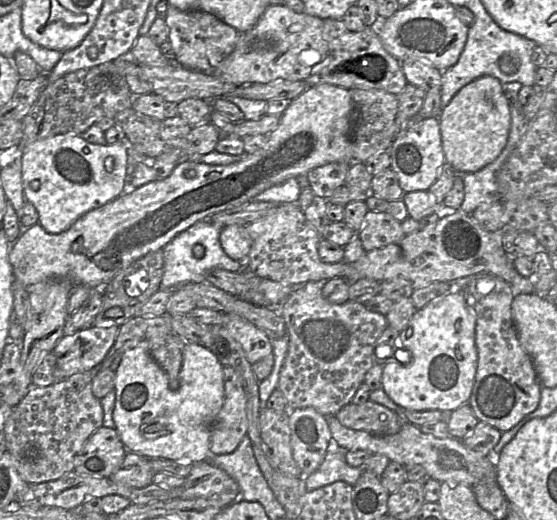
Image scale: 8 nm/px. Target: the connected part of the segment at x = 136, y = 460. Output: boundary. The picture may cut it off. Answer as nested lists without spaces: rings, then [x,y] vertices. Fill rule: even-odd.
[[[127,451],[122,465],[109,478],[119,485],[143,488],[153,483],[153,475],[149,458]]]

